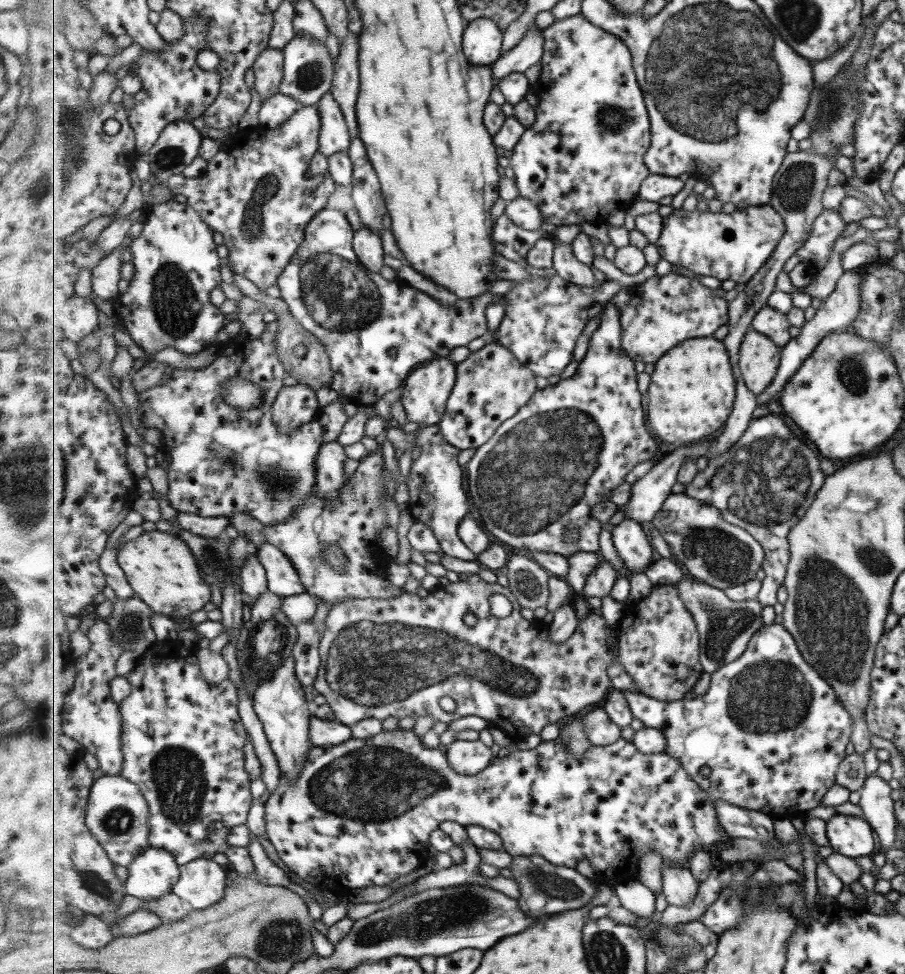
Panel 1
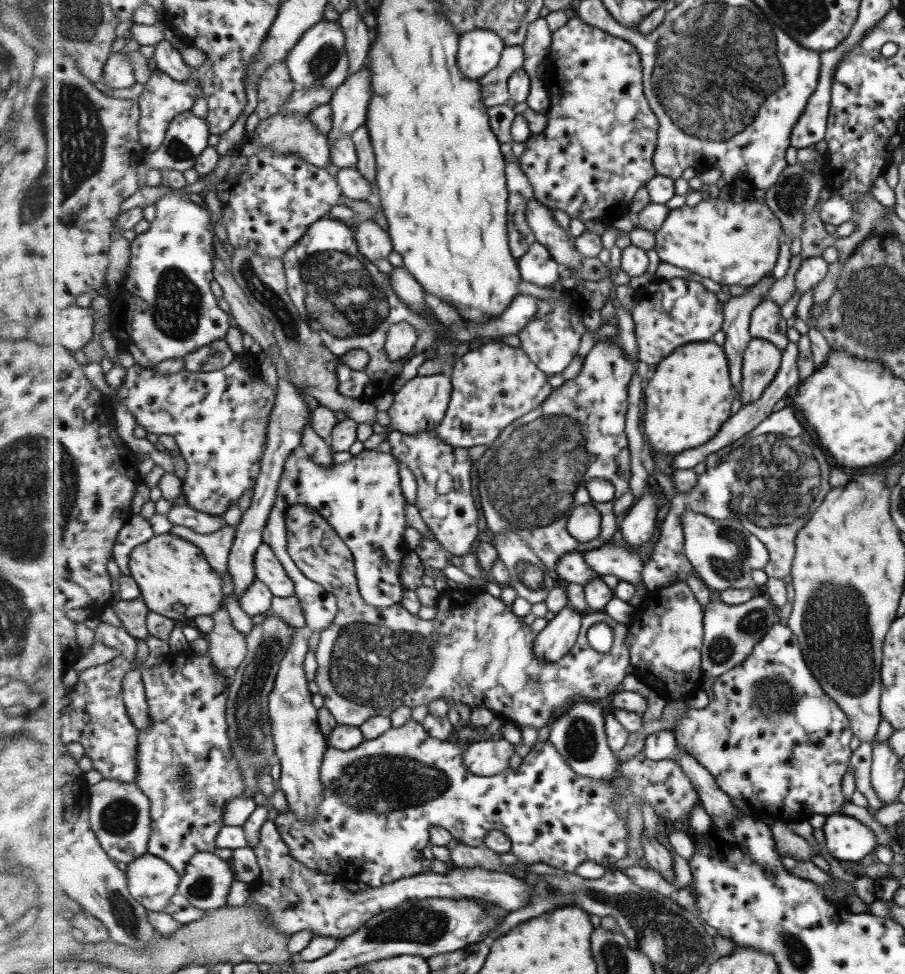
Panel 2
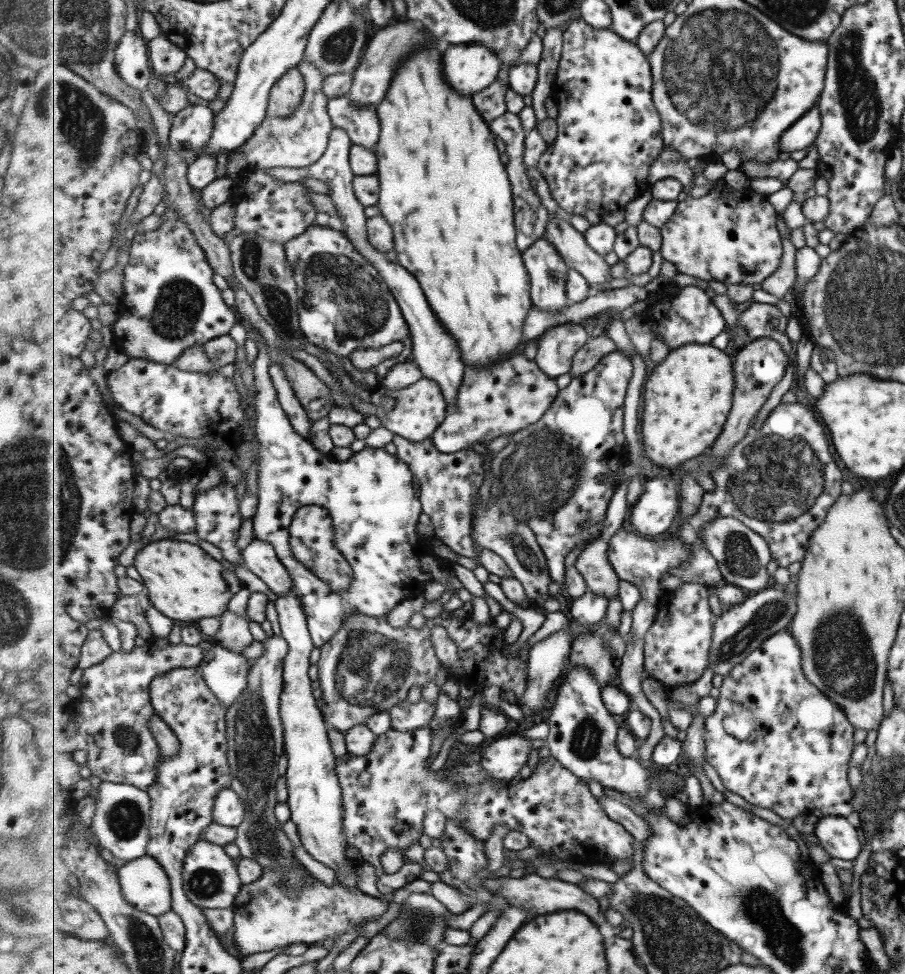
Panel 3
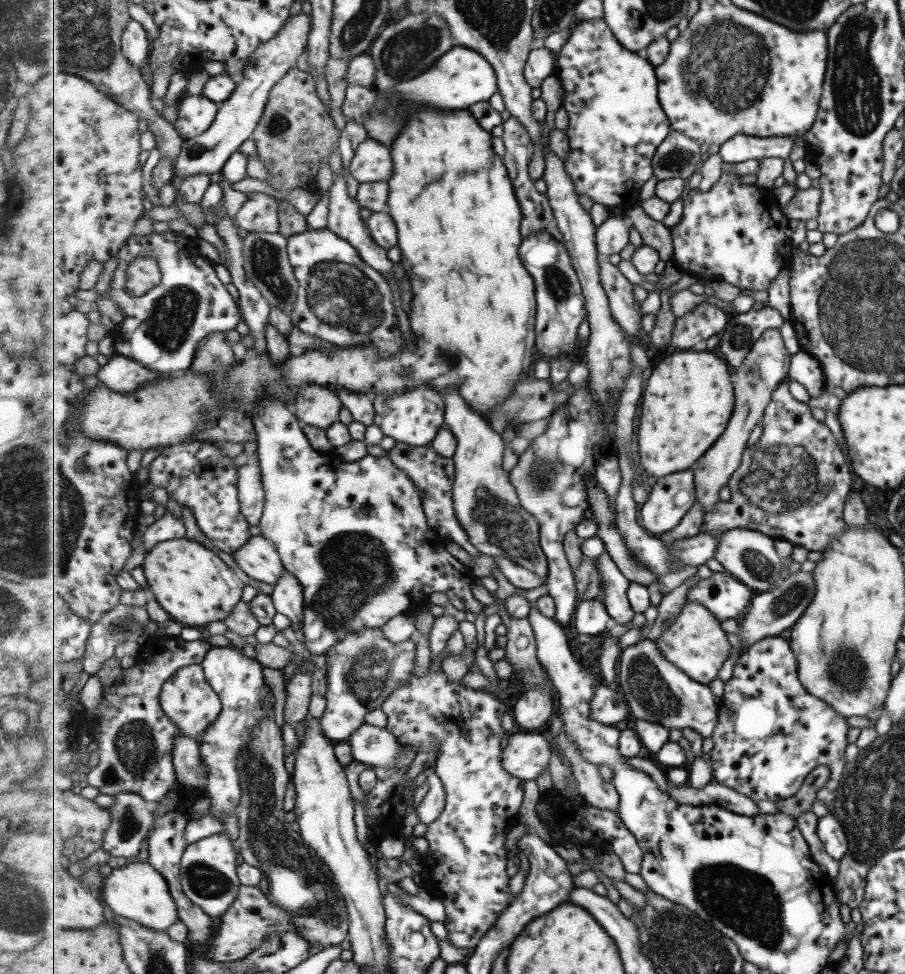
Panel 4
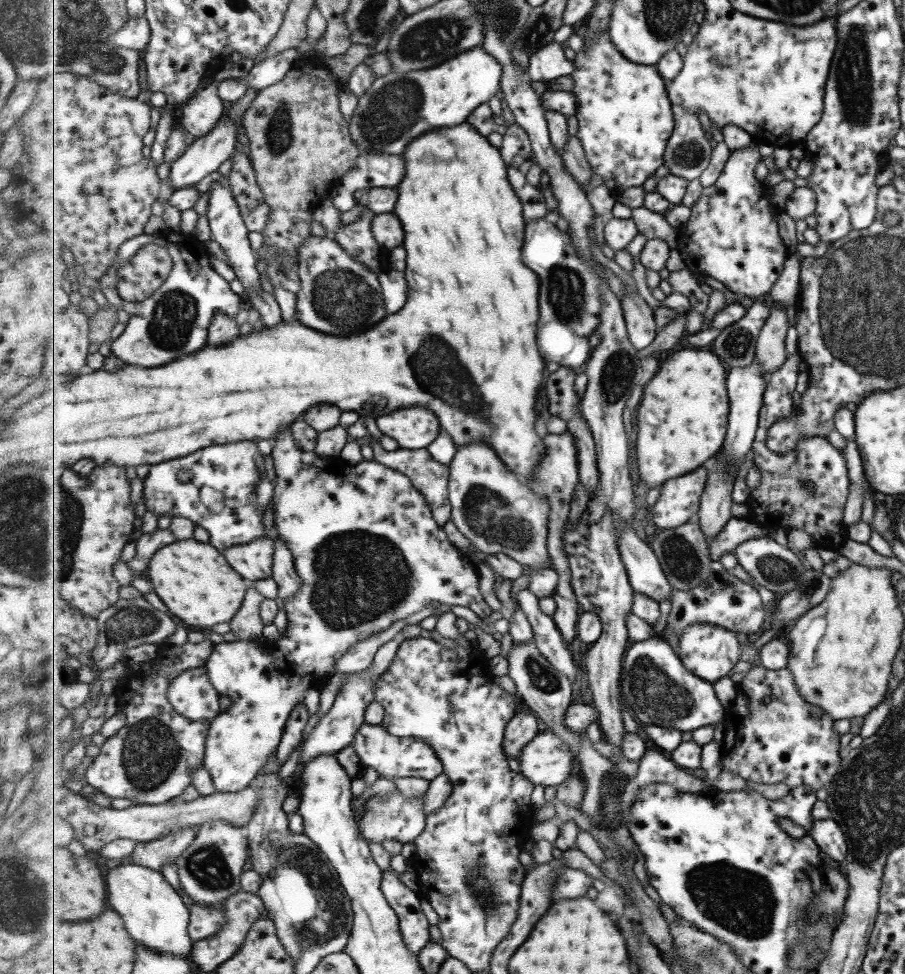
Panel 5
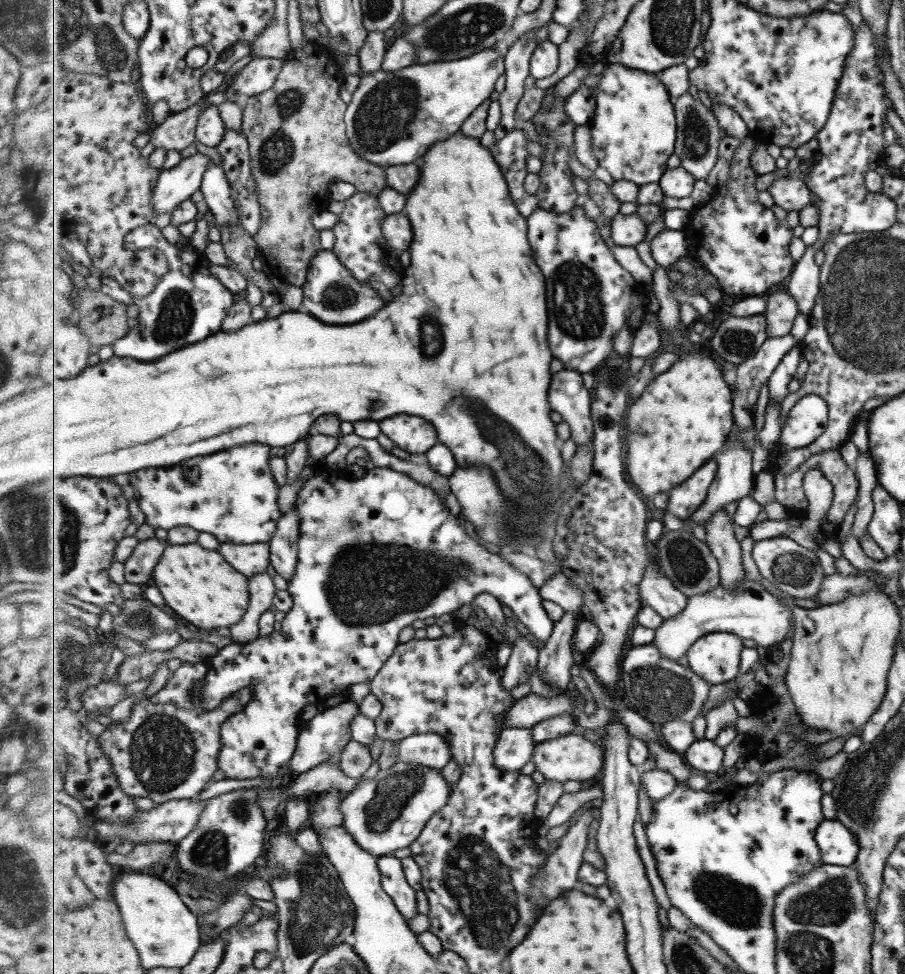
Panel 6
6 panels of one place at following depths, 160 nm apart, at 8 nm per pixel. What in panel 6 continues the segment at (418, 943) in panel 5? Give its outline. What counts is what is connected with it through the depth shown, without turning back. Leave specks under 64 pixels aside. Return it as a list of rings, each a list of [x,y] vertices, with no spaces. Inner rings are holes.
[[[381,856],[378,860],[380,871],[382,872],[382,887],[385,892],[395,901],[398,909],[407,920],[415,918],[417,914],[417,897],[415,890],[405,878],[403,864],[399,858],[391,856]]]

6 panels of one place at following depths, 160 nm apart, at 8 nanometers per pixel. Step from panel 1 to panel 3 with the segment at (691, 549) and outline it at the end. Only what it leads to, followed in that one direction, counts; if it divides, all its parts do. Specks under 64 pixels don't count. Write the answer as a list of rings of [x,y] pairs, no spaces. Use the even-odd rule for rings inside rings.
[[[723,517],[723,519],[715,520],[703,532],[703,537],[705,537],[703,538],[705,547],[718,562],[725,583],[757,592],[773,585],[772,577],[767,572],[769,562],[774,559],[771,546],[763,536],[747,527],[741,520],[737,520],[735,517]]]

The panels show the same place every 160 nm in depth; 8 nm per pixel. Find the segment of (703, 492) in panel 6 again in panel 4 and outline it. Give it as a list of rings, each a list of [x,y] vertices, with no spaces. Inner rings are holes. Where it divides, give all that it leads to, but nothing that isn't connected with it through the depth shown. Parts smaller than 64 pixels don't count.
[[[694,470],[676,472],[657,478],[649,498],[640,510],[643,527],[661,536],[679,527],[683,517],[698,500]]]

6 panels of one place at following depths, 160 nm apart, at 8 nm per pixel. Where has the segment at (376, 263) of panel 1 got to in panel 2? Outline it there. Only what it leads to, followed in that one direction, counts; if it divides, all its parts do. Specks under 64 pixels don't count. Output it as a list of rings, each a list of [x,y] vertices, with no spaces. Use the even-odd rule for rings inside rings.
[[[372,220],[360,221],[356,229],[356,240],[361,253],[371,262],[387,258],[394,250],[389,231],[383,230]]]

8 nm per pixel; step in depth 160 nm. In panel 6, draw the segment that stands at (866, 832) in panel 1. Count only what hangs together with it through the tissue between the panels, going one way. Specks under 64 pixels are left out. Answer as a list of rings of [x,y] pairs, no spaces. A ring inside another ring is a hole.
[[[823,819],[814,832],[822,864],[849,866],[858,856],[857,837],[841,821]]]

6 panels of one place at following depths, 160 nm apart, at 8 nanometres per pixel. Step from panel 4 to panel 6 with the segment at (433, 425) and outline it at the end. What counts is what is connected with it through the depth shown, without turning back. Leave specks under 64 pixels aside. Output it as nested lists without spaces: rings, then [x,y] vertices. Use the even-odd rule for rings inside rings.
[[[393,416],[391,420],[383,420],[381,428],[383,434],[387,434],[393,442],[397,442],[397,446],[411,454],[425,454],[439,440],[435,426],[419,416]]]

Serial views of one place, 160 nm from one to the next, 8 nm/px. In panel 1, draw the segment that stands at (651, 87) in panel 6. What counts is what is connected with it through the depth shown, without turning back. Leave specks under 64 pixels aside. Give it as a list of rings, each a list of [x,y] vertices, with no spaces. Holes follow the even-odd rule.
[[[583,14],[570,16],[565,20],[555,20],[552,25],[543,30],[542,34],[545,45],[544,56],[541,62],[542,74],[537,81],[539,85],[539,90],[537,90],[539,94],[536,95],[538,105],[535,110],[537,122],[527,127],[526,133],[521,137],[513,152],[511,152],[508,171],[517,180],[520,196],[535,202],[543,213],[549,227],[558,227],[564,224],[580,225],[583,222],[593,224],[609,223],[615,214],[622,214],[623,211],[629,210],[628,206],[633,204],[633,200],[637,197],[637,192],[641,192],[643,182],[652,174],[650,168],[647,168],[646,165],[646,154],[650,150],[652,143],[652,125],[650,113],[646,106],[646,95],[638,82],[638,74],[634,68],[633,54],[626,42],[622,40],[622,37],[615,36],[614,33],[599,28],[599,25],[587,20]]]

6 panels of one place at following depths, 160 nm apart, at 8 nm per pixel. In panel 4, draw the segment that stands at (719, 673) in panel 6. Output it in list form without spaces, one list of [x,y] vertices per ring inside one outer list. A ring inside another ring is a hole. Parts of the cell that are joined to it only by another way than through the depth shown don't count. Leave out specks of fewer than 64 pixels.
[[[686,602],[675,622],[654,640],[665,659],[681,669],[685,675],[701,684],[711,684],[717,679],[725,660],[731,656],[731,644],[727,632],[721,628],[721,621],[707,610],[701,602]]]

